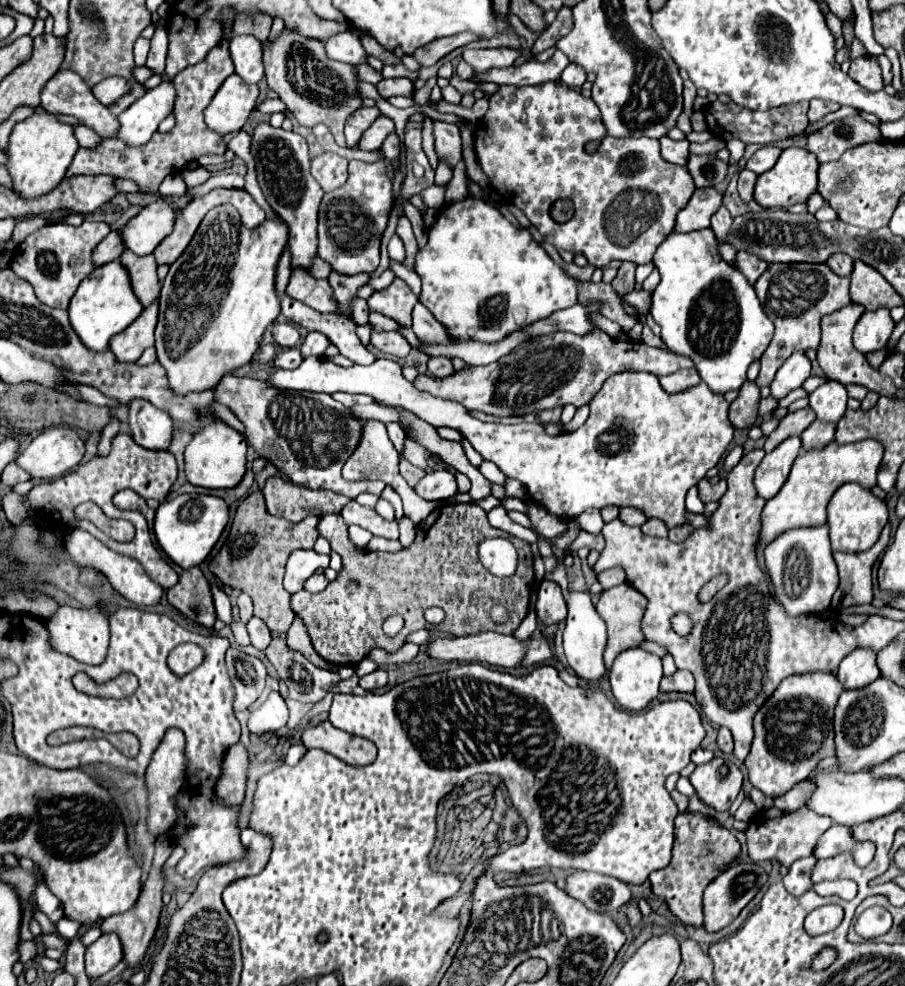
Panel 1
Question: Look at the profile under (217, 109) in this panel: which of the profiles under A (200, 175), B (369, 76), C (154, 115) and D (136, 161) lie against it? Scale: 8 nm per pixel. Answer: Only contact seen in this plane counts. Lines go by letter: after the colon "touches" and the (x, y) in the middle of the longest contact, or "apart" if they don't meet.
A: apart
B: apart
C: apart
D: touches (208, 105)

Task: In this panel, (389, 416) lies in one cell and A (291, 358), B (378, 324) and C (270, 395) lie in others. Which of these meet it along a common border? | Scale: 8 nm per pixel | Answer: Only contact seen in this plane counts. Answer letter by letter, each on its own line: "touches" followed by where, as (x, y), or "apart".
A: apart
B: apart
C: touches (356, 416)

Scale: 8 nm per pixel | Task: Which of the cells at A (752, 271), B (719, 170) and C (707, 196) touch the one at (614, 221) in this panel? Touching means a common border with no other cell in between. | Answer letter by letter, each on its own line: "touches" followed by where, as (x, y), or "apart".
A: apart
B: touches (691, 176)
C: touches (682, 209)

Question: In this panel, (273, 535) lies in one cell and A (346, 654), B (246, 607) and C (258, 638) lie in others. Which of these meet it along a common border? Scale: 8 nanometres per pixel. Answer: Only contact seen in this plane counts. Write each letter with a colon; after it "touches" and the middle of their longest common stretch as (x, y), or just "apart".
A: touches (308, 634)
B: touches (251, 600)
C: touches (264, 623)

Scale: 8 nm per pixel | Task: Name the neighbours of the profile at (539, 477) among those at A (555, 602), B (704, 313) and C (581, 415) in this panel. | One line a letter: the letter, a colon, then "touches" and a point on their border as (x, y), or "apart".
A: apart
B: touches (711, 389)
C: touches (582, 424)

